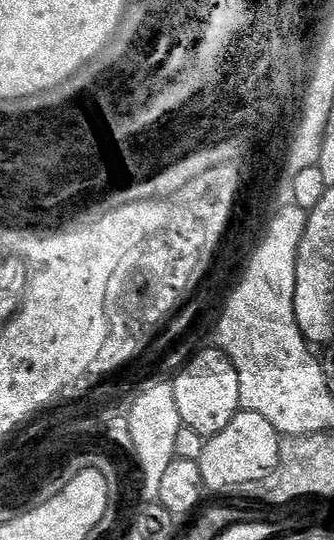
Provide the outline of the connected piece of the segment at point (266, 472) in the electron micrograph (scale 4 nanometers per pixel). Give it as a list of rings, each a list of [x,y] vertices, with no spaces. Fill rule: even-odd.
[[[240,409],[235,420],[215,436],[204,439],[202,455],[196,461],[206,491],[233,490],[236,486],[264,483],[274,477],[279,467],[282,435],[259,412]],[[265,478],[265,479],[264,479]]]

